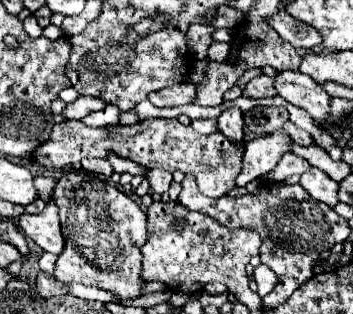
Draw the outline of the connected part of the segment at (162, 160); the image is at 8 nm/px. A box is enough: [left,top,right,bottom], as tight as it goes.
[34,118,244,198]

